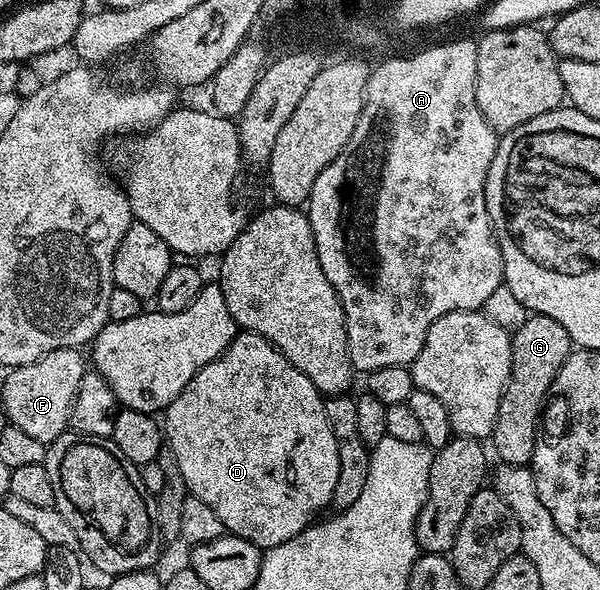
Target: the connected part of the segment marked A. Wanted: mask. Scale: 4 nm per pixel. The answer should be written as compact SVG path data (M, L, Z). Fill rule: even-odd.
M474 39L451 40L448 44L432 43L423 52L402 54L403 56L395 56L392 60L383 60L379 65L376 63L367 83L361 118L357 118L357 126L349 142L345 142L345 150L341 150L341 154L337 154L337 158L333 158L333 162L329 162L329 166L325 166L321 174L317 174L317 182L313 182L311 199L305 205L307 220L313 230L321 270L325 270L325 278L329 278L343 307L351 366L356 373L366 374L381 370L381 366L410 366L417 354L421 354L421 346L425 346L425 334L429 334L429 326L433 326L437 318L441 318L446 312L473 312L482 309L489 294L493 294L493 290L497 290L497 286L503 283L501 250L495 240L495 231L491 228L485 202L485 182L489 166L493 162L497 133L489 126L489 122L485 122L477 106L475 45Z

